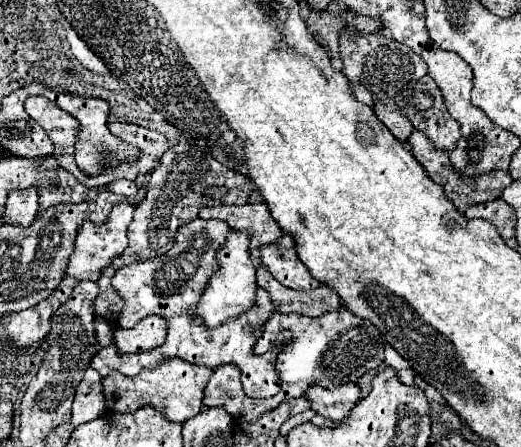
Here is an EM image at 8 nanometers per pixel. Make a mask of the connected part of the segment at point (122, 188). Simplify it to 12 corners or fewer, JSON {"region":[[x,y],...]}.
{"region":[[112,181],[106,191],[130,197],[136,193],[134,181]]}

